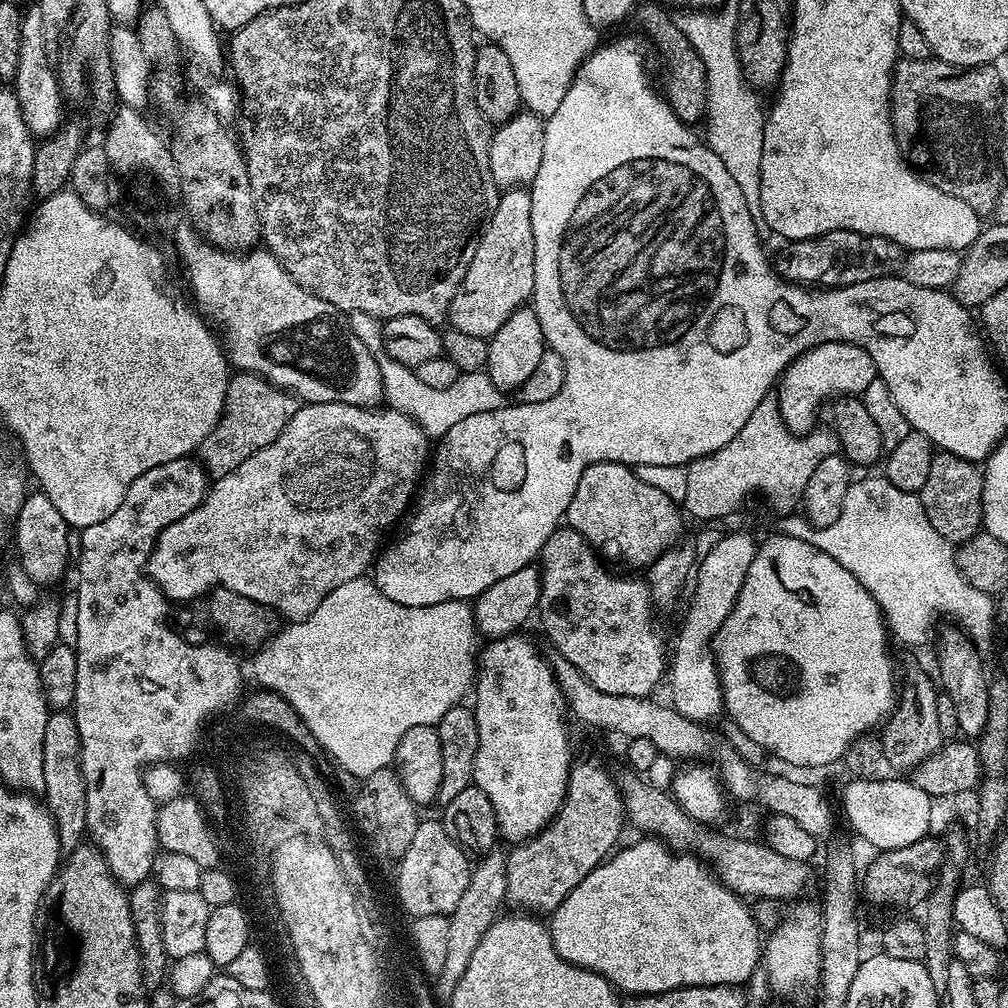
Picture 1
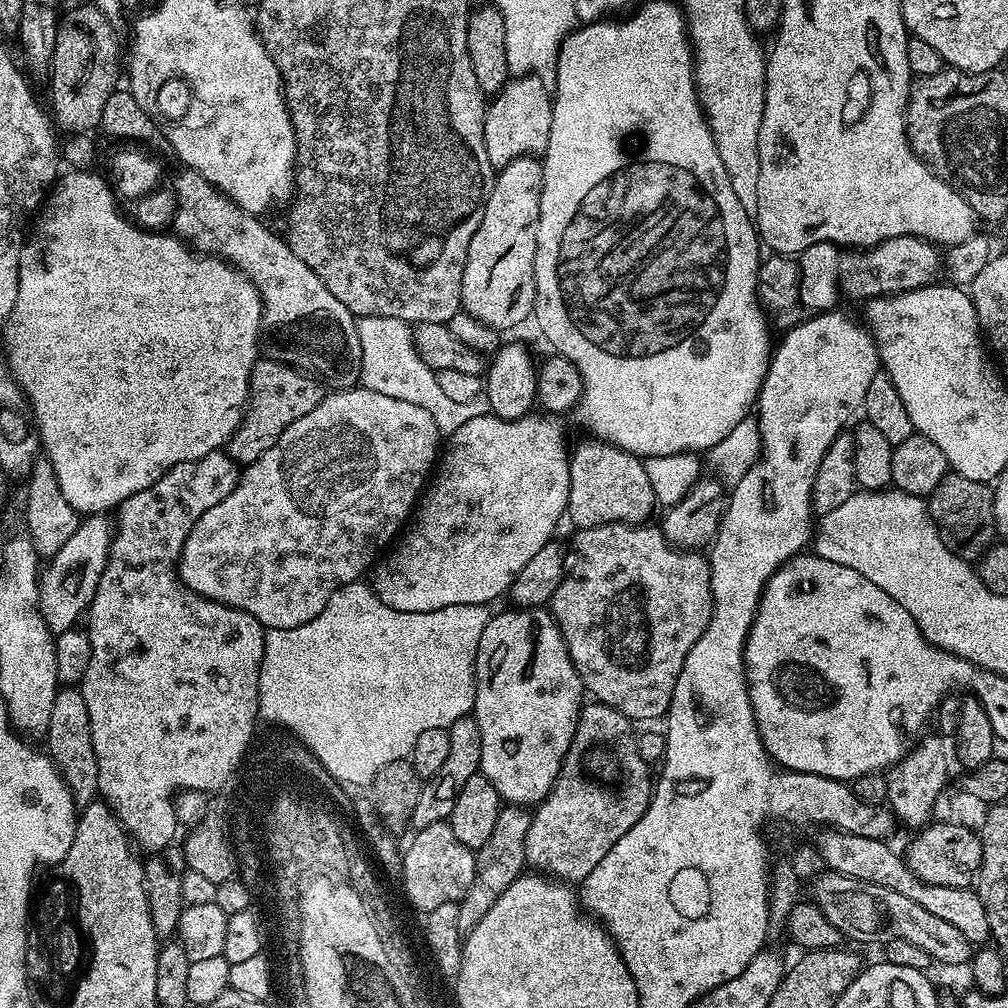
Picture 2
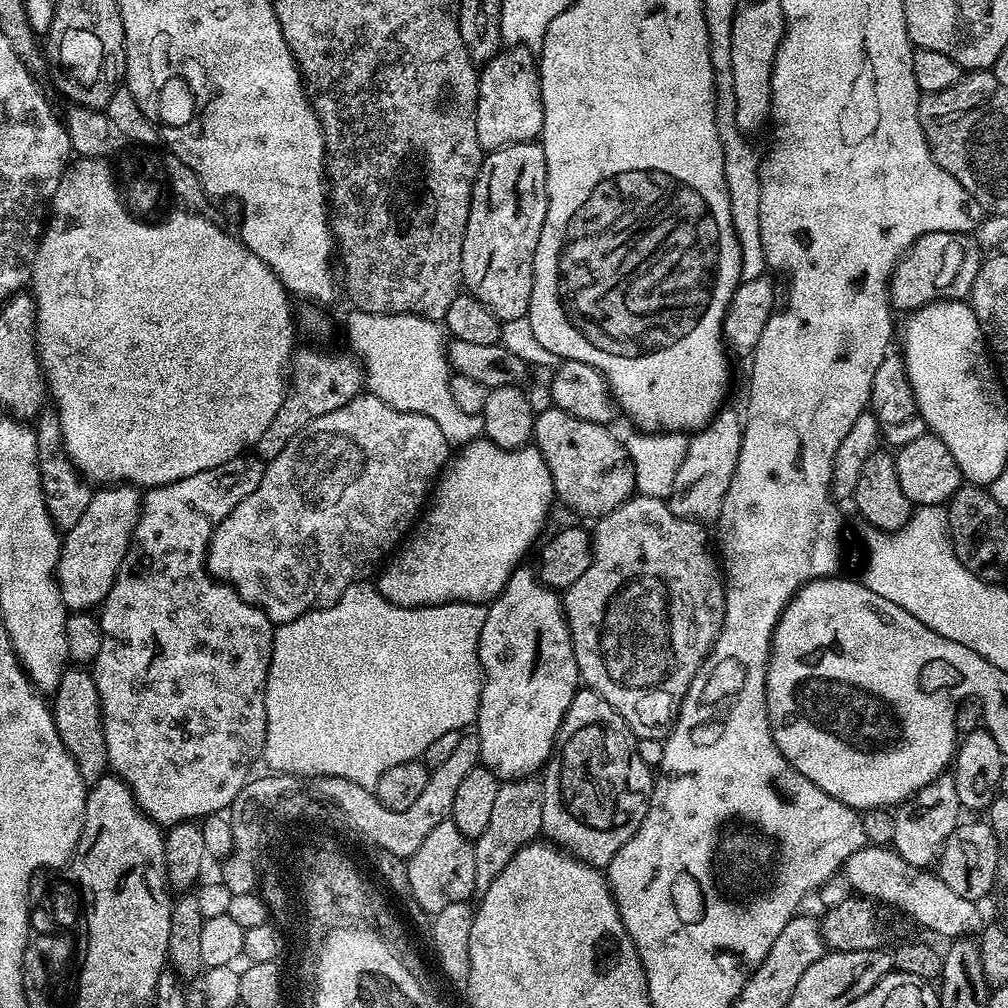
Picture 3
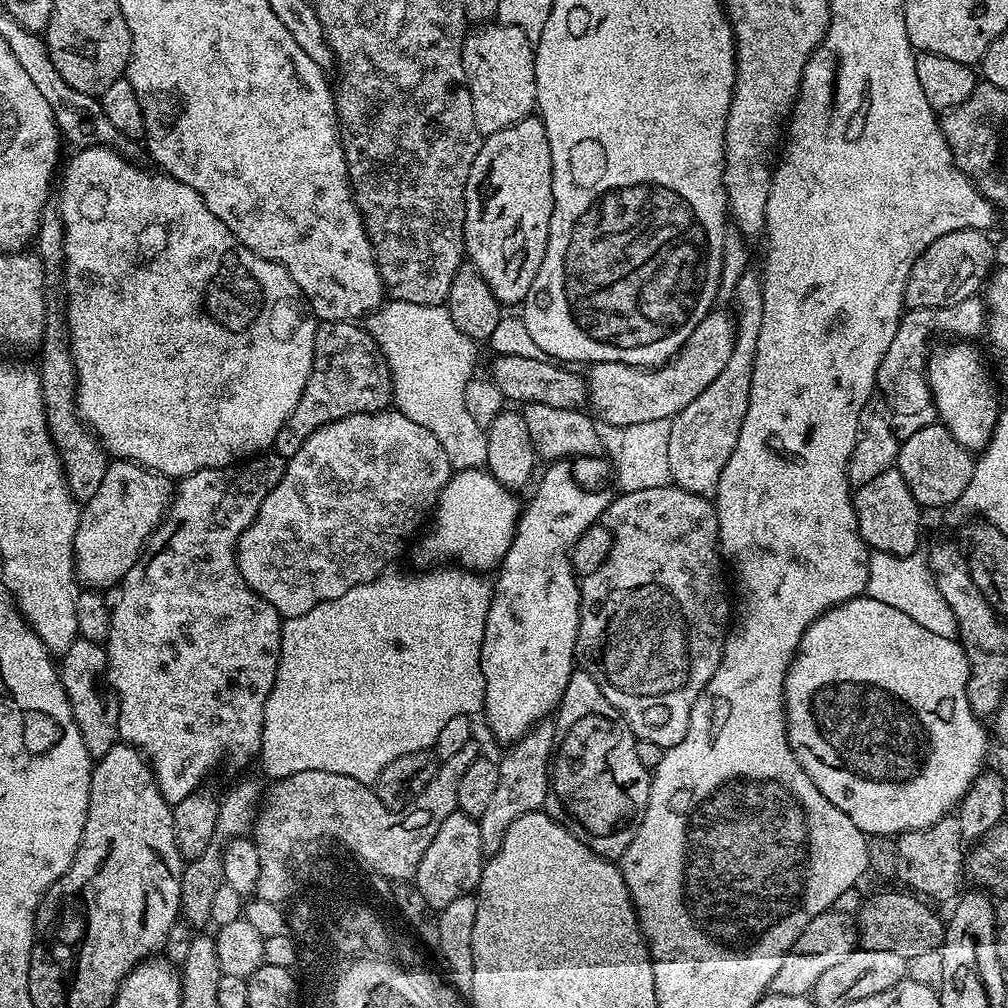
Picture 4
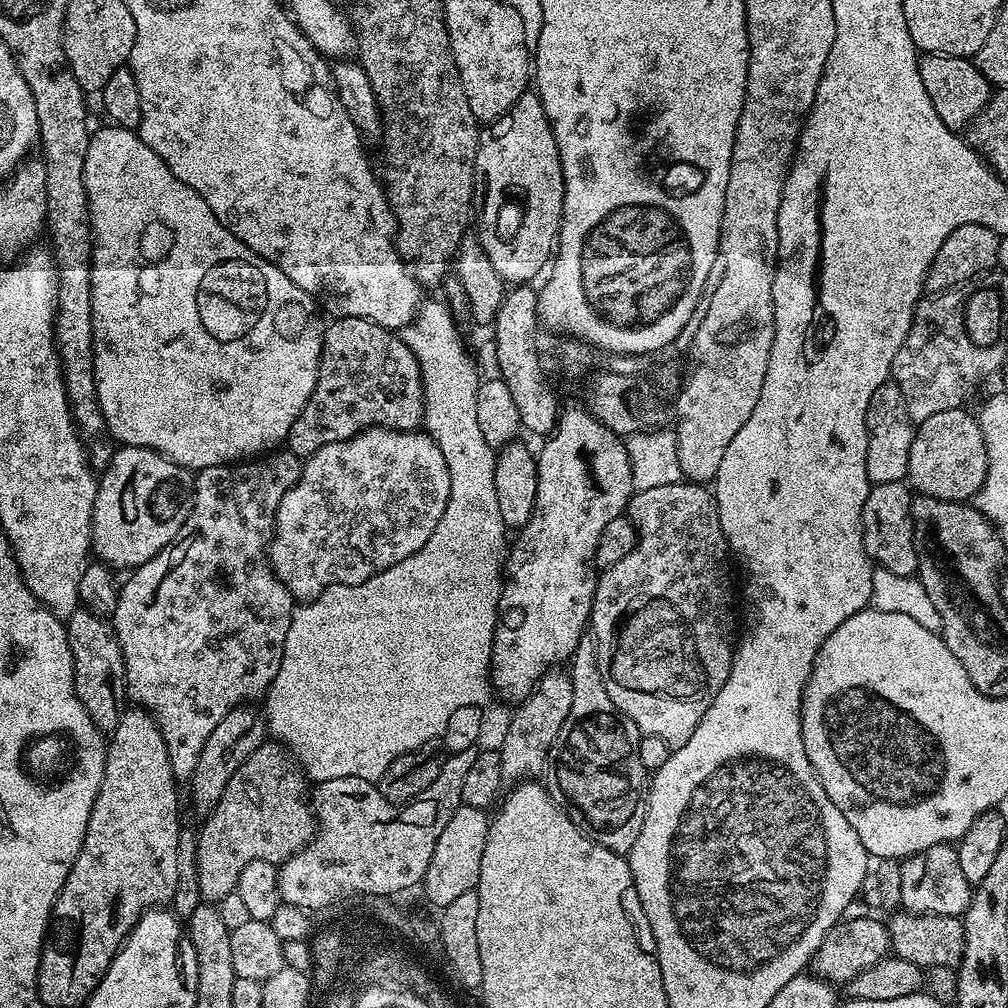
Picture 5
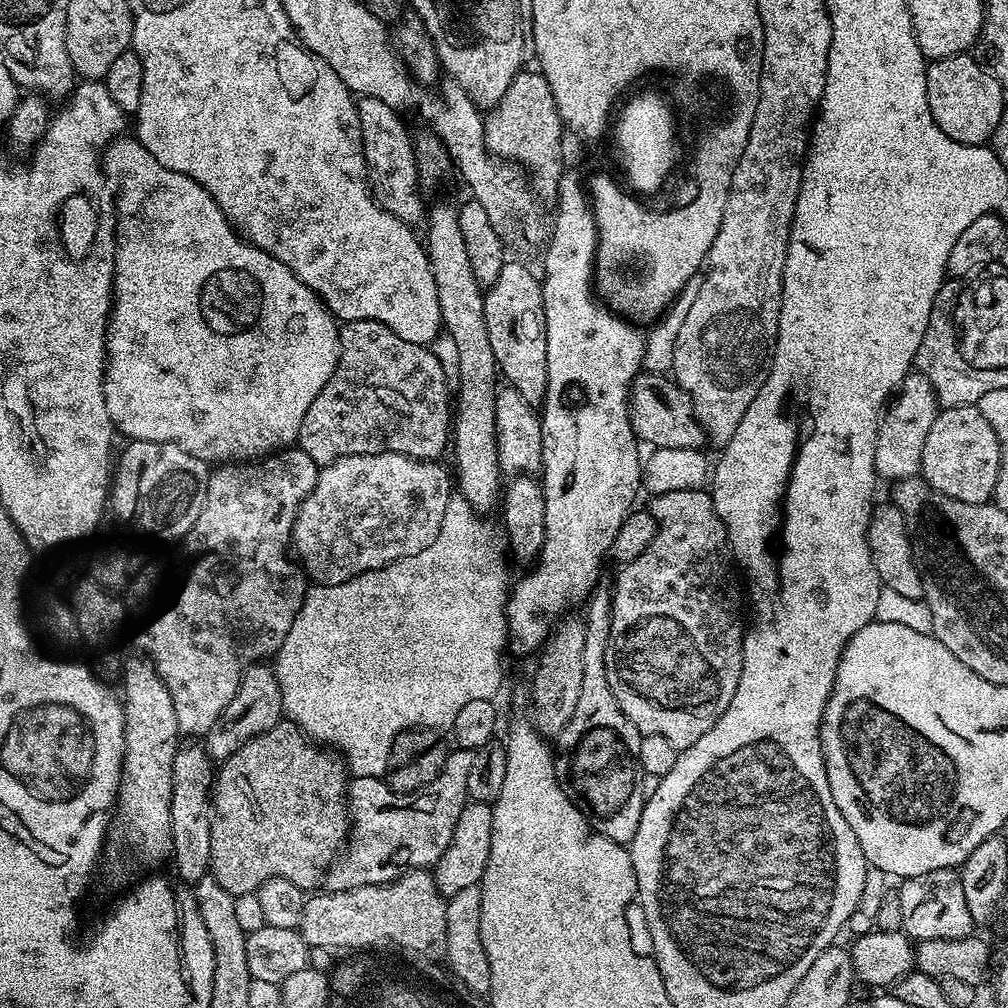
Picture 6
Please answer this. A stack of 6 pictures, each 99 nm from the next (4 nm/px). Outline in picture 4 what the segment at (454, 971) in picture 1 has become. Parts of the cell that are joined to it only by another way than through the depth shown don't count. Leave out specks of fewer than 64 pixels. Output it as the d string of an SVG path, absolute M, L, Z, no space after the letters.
M541 722L507 749L508 756L499 757L498 787L486 806L486 814L478 817L485 853L491 854L499 850L502 838L506 838L506 830L510 830L510 826L514 826L522 814L538 812L545 807L548 798L548 770L555 742L555 723Z

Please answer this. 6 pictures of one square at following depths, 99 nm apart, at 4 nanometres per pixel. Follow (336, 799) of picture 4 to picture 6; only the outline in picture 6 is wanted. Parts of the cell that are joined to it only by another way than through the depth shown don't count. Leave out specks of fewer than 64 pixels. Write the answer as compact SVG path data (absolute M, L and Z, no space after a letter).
M467 748L449 751L440 771L440 778L427 790L419 794L395 792L387 782L378 776L353 775L348 782L346 803L350 831L342 855L328 867L326 888L329 892L345 892L358 886L378 886L400 879L405 872L414 868L431 869L446 854L450 838L454 838L454 826L462 815L465 804L469 803L466 781L470 765L474 762L472 752Z

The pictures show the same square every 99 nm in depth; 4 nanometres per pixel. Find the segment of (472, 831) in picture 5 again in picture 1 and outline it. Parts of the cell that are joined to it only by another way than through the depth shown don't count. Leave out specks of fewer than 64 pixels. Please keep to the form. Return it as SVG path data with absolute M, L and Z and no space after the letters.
M424 818L421 819L418 830L414 830L410 850L406 850L406 854L400 858L394 873L396 896L400 899L401 906L409 912L409 917L426 914L448 916L454 910L454 906L458 906L462 894L466 894L466 886L471 877L472 868L468 853L455 844L450 834L446 834L439 819Z

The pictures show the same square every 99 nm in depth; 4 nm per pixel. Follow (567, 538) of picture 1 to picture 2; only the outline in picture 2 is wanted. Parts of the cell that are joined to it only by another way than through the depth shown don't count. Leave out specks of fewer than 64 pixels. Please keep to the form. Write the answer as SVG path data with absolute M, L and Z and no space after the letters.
M645 522L639 526L635 524L599 524L598 526L590 526L589 528L576 528L573 531L572 536L572 548L570 544L570 551L566 556L566 571L564 577L562 578L562 582L558 586L558 590L554 590L554 594L552 595L552 599L550 601L550 611L552 617L556 619L556 625L558 626L558 630L562 634L562 638L566 642L566 650L570 654L570 658L572 659L572 665L576 667L578 670L578 674L580 675L580 681L584 683L585 689L589 693L592 692L597 701L599 703L605 704L606 706L610 706L614 710L618 710L622 713L622 715L628 717L629 720L633 722L639 722L639 720L656 720L665 715L668 711L668 707L670 706L670 698L674 694L674 686L678 682L678 674L682 674L682 662L686 662L686 654L690 654L690 646L694 646L694 642L698 642L698 638L702 638L702 630L706 630L706 626L710 622L710 618L712 617L712 591L710 590L710 566L708 565L707 555L701 554L696 550L685 550L682 548L675 548L674 545L668 543L668 539L664 537L663 527L657 526L656 528L652 525L652 522Z

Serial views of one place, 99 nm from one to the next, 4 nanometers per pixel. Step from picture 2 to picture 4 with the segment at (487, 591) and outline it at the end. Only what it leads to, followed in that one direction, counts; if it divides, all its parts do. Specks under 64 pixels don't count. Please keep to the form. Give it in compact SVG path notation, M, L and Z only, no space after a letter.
M484 468L453 471L440 491L430 520L432 536L424 540L425 558L434 560L430 562L451 562L477 574L487 573L487 568L495 569L516 536L516 522L522 511L516 496L515 491L503 488Z

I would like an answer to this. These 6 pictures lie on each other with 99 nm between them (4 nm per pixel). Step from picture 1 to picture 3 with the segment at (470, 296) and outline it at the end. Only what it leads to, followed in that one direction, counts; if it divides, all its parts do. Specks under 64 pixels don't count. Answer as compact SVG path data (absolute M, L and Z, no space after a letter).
M529 142L526 144L507 144L504 148L491 149L481 159L480 169L474 182L472 191L472 201L470 202L470 214L466 222L466 234L462 238L462 266L460 267L460 278L467 295L478 298L486 310L490 310L502 322L508 320L523 321L528 315L530 306L530 290L532 289L532 279L534 278L534 254L538 246L538 238L542 234L542 226L546 222L546 210L548 209L548 167L544 157L543 147L539 143Z

